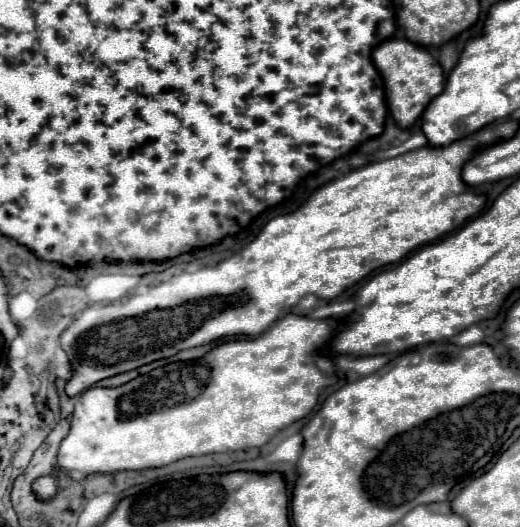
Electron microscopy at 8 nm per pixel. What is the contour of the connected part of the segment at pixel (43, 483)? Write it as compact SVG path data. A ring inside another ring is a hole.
M52 476L38 478L38 480L32 484L32 490L36 492L36 496L38 496L40 500L46 500L46 498L54 496L54 494L56 494L56 488L58 488L58 482L56 482L56 478L52 478Z

